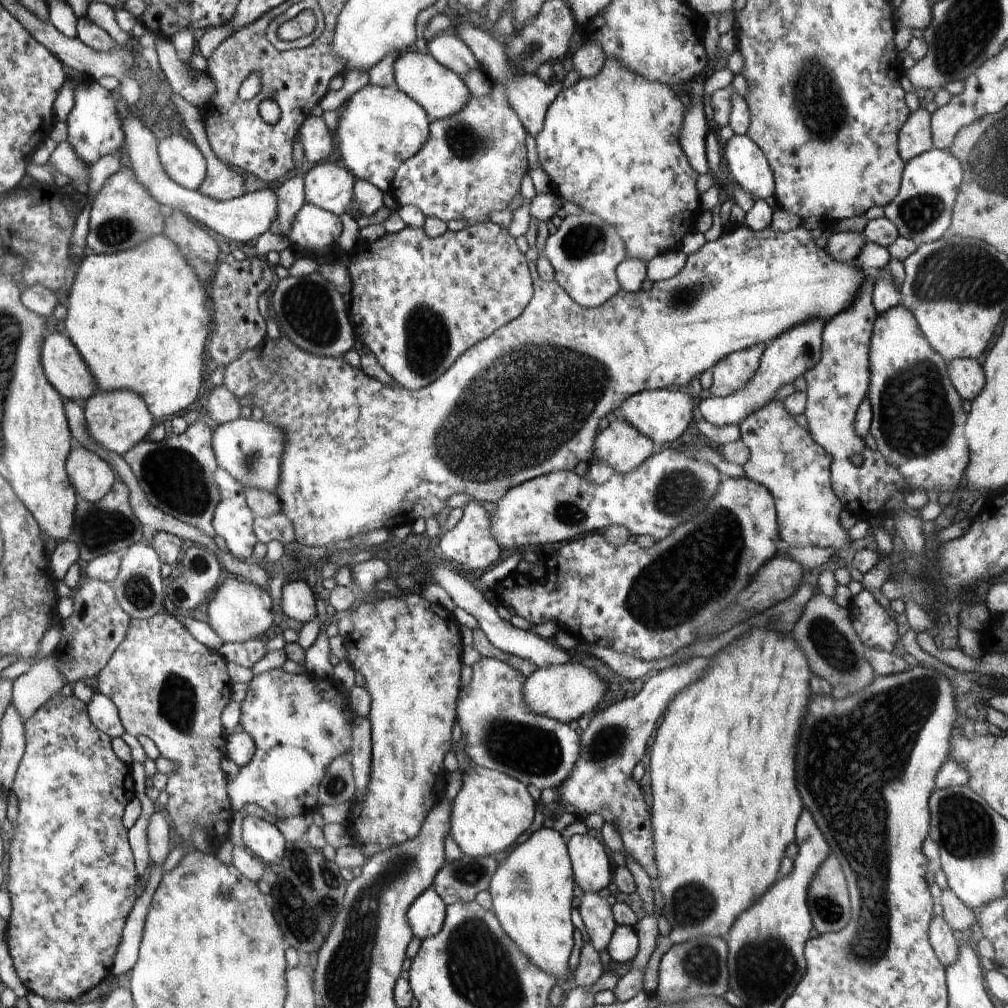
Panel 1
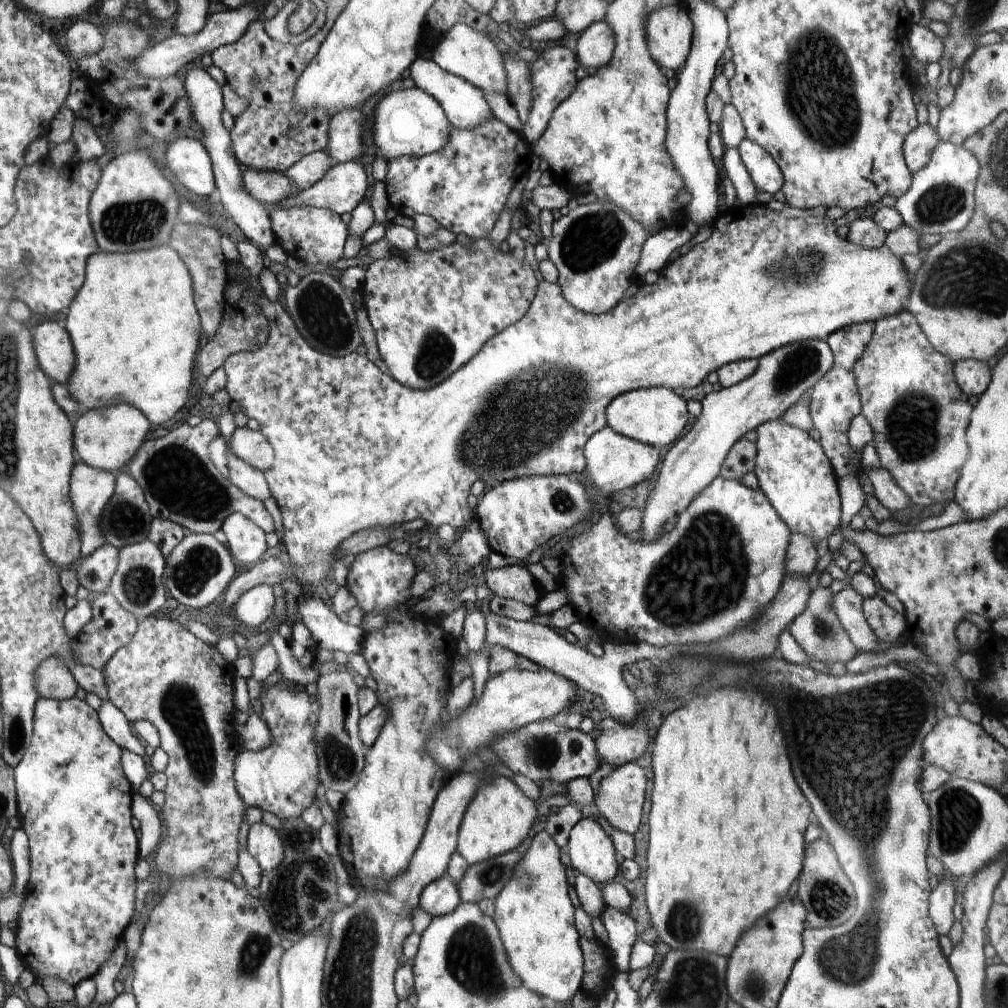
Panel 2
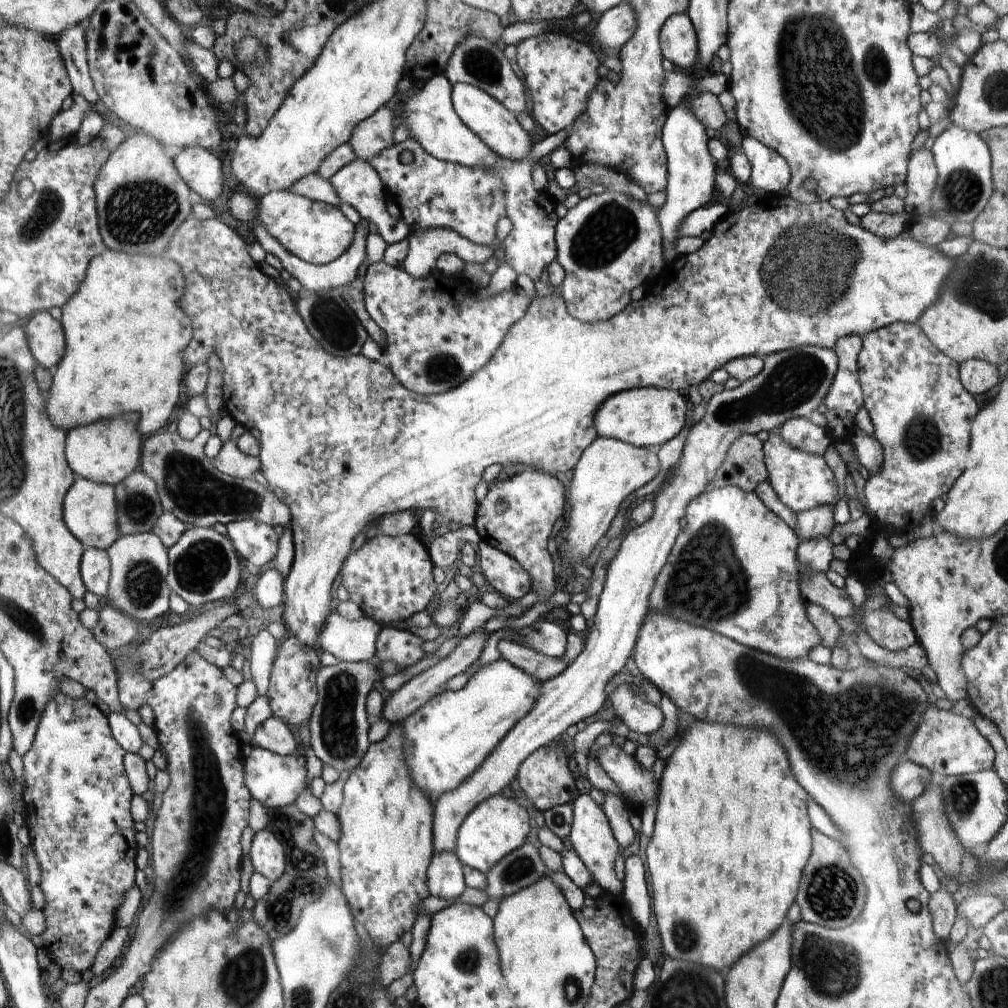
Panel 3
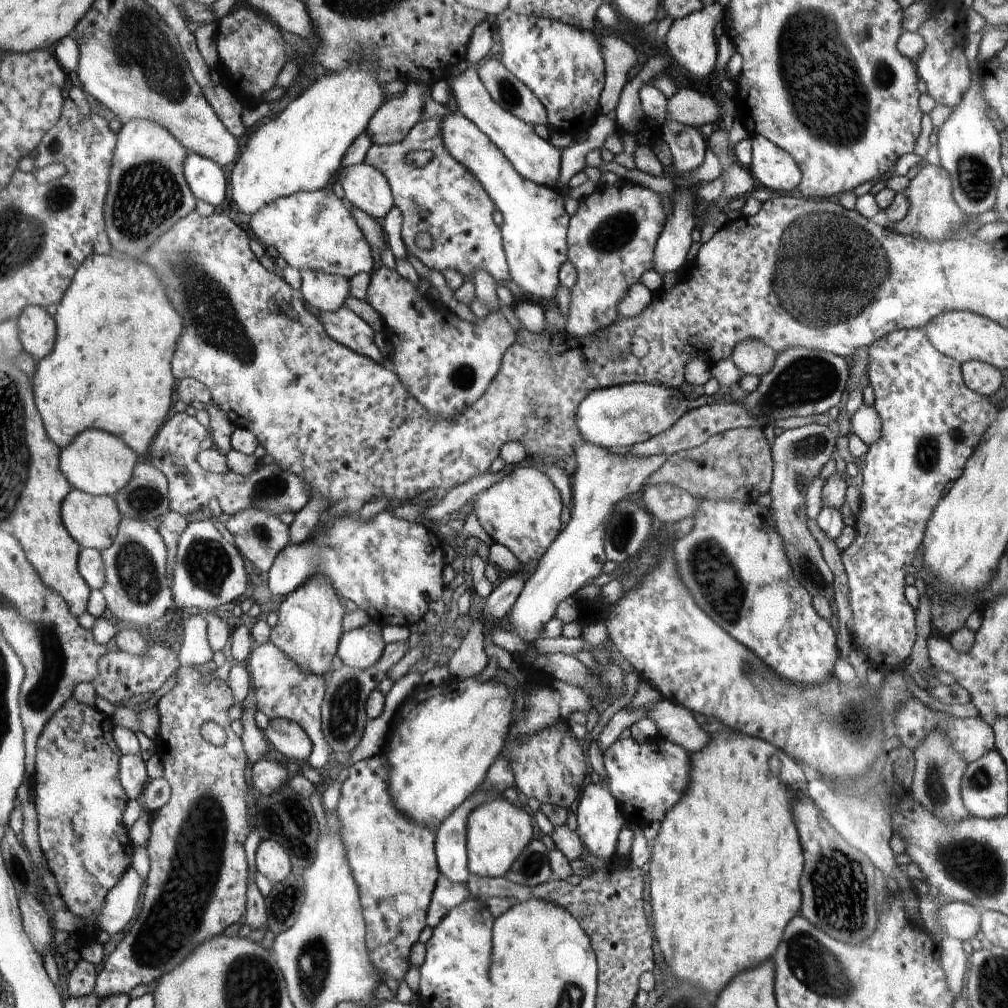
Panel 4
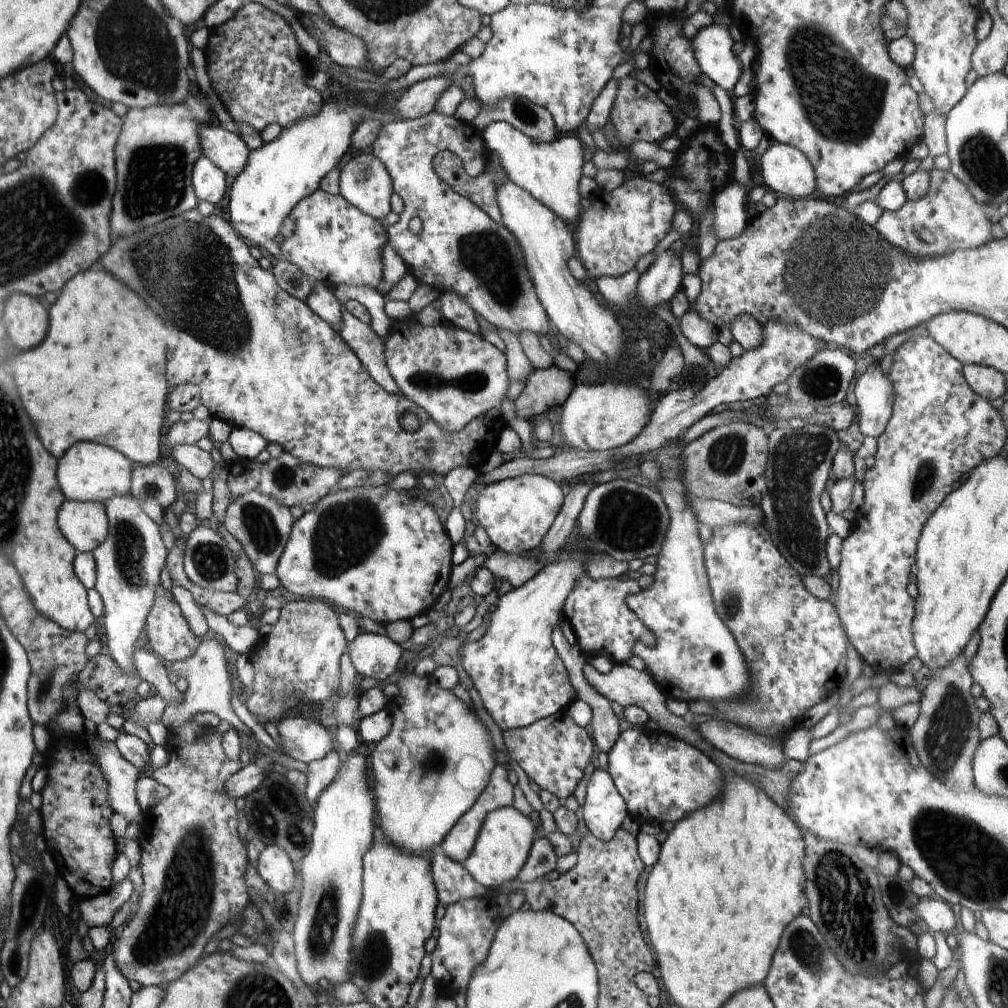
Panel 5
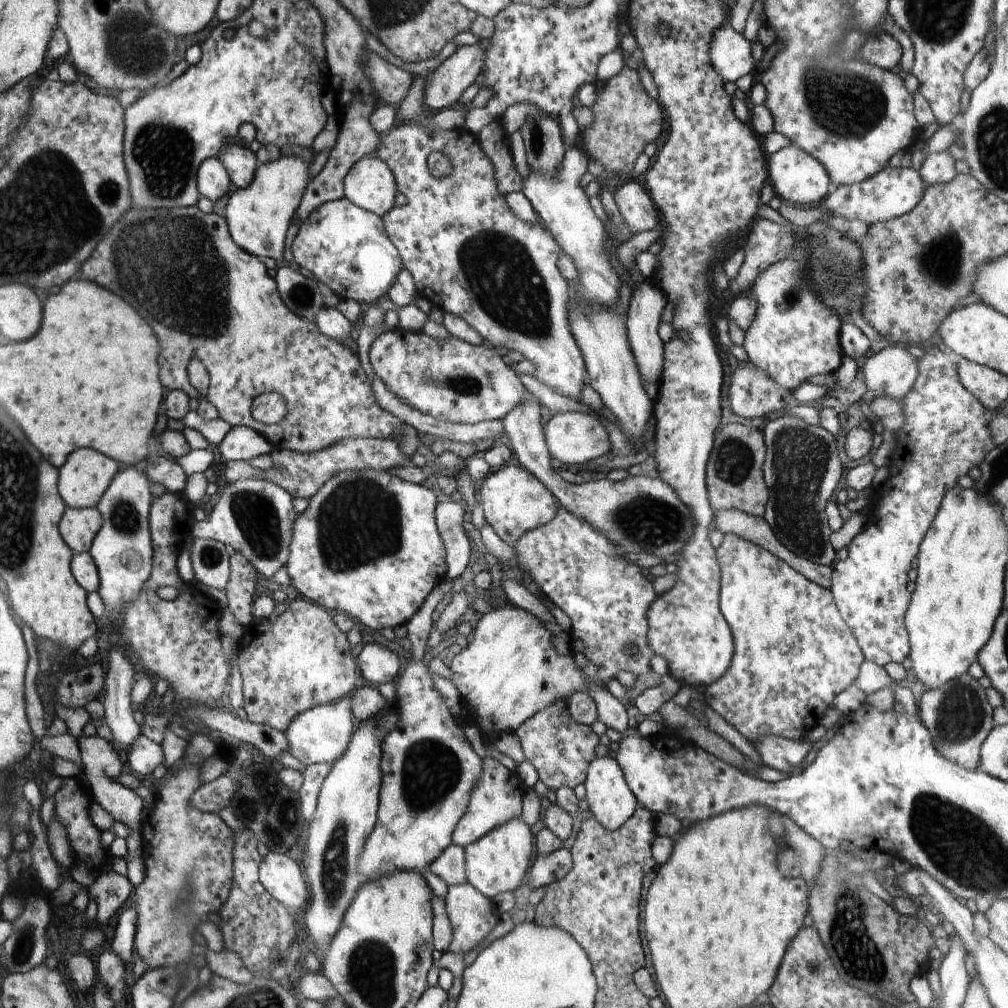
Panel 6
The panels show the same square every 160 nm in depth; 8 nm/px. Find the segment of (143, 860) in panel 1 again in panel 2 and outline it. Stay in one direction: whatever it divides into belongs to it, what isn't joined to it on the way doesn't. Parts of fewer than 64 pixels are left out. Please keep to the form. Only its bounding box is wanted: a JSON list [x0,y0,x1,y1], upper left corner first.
[97,699,146,758]

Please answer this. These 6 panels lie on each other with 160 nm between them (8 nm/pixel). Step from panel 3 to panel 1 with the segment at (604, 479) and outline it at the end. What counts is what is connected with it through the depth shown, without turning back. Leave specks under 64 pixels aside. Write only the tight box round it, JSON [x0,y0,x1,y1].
[592,417,655,473]

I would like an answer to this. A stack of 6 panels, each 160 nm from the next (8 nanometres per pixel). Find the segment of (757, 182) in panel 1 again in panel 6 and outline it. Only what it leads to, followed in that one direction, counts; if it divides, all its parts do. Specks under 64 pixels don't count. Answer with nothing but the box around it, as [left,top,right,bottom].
[767,143,831,207]

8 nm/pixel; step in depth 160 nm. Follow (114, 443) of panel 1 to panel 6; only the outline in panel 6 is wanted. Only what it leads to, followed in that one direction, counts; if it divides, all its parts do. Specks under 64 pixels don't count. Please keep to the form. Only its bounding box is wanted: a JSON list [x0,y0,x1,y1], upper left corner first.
[58,447,118,509]

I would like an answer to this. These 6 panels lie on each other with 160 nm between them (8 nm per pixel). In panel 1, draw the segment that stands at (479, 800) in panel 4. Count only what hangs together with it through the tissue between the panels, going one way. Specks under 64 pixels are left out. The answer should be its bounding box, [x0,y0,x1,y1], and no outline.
[407,888,448,943]

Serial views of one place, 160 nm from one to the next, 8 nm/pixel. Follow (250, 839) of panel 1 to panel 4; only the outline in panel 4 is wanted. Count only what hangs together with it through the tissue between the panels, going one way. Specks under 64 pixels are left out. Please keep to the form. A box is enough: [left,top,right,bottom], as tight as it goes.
[256,840,292,885]

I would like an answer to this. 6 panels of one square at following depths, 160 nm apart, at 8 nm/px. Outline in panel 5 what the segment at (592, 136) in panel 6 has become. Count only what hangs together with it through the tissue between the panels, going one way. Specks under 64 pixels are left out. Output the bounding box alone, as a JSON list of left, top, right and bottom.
[610,74,676,150]

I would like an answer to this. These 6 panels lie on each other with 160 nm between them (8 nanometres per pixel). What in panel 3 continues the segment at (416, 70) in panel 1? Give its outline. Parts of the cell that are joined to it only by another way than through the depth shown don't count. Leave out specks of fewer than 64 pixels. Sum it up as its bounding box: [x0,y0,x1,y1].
[451,83,534,161]

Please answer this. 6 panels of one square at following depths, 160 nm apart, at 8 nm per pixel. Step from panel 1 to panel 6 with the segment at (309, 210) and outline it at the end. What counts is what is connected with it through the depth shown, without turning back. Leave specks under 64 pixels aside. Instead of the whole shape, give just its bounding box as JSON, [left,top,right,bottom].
[292,196,403,302]

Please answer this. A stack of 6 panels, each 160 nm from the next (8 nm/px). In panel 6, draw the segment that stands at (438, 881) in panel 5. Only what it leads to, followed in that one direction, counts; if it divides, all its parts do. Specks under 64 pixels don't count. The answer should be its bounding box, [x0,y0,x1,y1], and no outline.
[428,844,468,887]

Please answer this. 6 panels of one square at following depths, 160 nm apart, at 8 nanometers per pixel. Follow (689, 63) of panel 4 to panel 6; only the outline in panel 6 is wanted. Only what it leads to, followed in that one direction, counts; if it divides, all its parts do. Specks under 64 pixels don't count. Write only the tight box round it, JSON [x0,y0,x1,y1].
[709,20,757,83]

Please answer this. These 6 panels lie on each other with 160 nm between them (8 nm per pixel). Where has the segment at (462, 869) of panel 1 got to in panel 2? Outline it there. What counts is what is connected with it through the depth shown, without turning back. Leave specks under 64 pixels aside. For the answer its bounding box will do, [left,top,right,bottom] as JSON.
[454,849,521,903]

